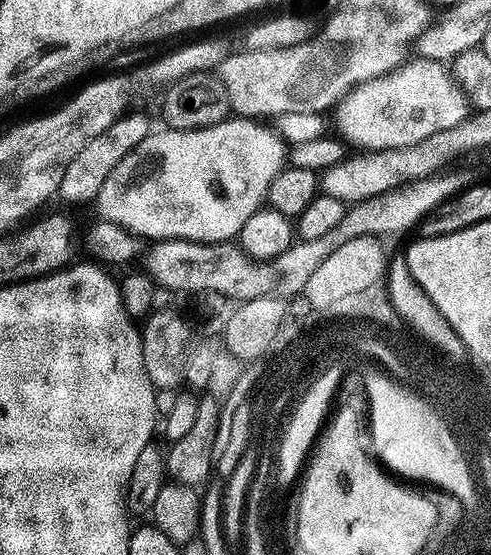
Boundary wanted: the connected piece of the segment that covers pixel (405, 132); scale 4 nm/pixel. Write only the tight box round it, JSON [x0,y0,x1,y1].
[335,56,470,152]

